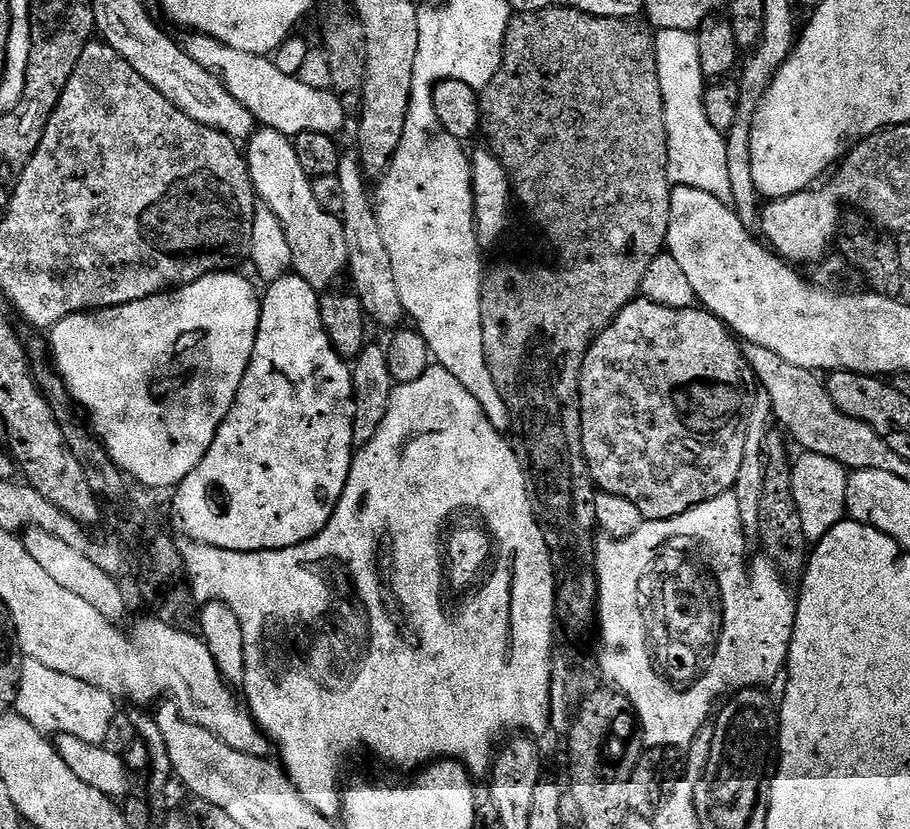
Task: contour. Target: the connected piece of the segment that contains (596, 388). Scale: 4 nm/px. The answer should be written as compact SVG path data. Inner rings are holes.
M643 298L630 301L613 318L610 326L606 326L603 334L593 342L590 350L584 355L584 365L580 375L580 421L582 422L584 457L592 475L592 483L601 492L618 495L634 503L645 521L669 520L675 516L681 516L686 514L686 510L702 502L710 502L723 492L733 491L738 479L738 470L742 467L747 436L747 416L750 405L748 380L750 384L750 369L744 357L741 341L713 312L700 306L674 310L670 306L658 306L658 302L650 302Z

